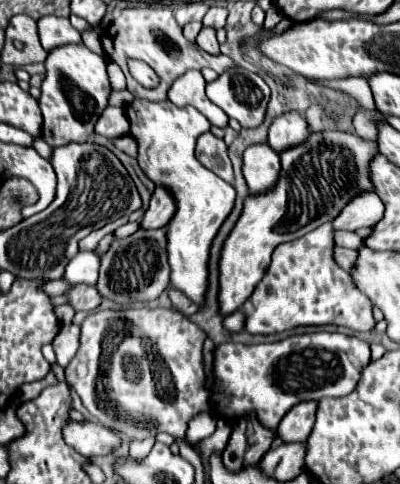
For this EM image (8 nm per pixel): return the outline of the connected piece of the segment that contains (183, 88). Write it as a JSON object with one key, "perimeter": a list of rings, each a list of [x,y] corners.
{"perimeter":[[[189,70],[175,80],[175,84],[169,90],[169,100],[175,106],[195,106],[211,120],[213,126],[227,128],[229,116],[207,98],[205,84],[207,82],[199,70]]]}

